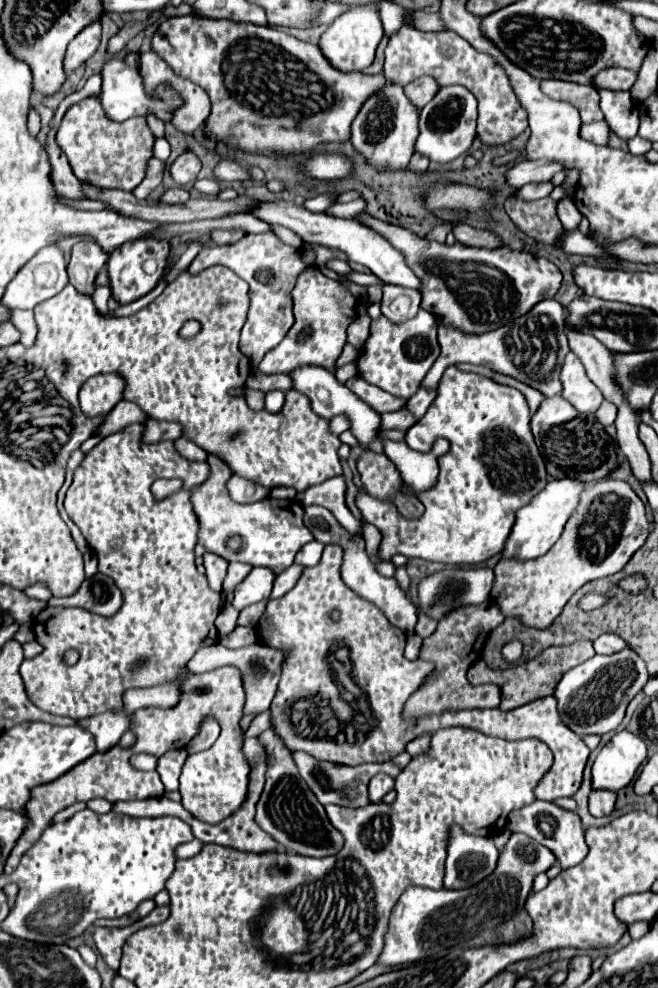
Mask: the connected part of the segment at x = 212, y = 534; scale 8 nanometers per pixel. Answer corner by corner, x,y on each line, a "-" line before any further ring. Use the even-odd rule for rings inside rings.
208,455
208,463
212,471
208,481
192,491
192,505
200,521
198,541
206,547
206,551
224,557
226,561
242,561
252,567
268,567
276,575
282,573
294,563
294,557
302,545
314,539
302,523
302,505
294,499
286,501
272,497
250,505
236,503
230,499
226,488
227,481
233,475
232,469
228,469
220,457

